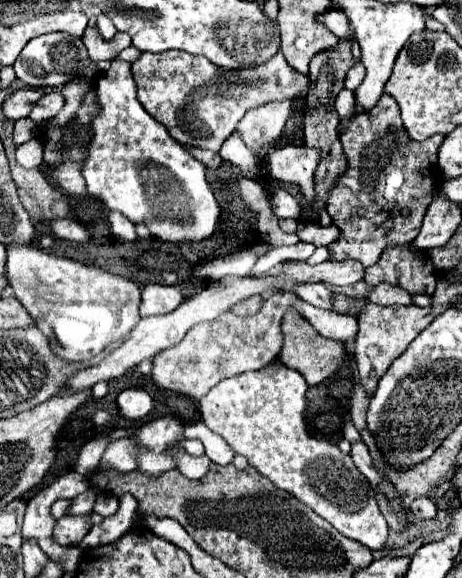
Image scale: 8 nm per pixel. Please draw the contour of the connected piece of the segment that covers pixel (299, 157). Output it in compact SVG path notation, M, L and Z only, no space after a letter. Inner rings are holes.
M287 144L271 150L267 156L271 176L281 182L297 184L309 202L315 200L315 170L319 160L321 152L305 144Z

